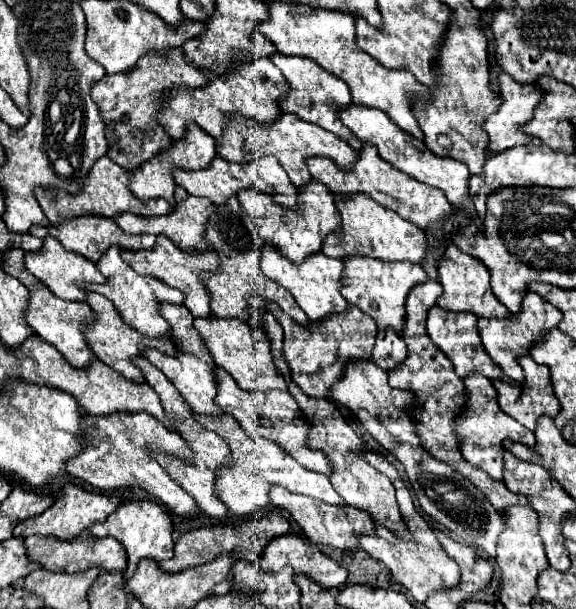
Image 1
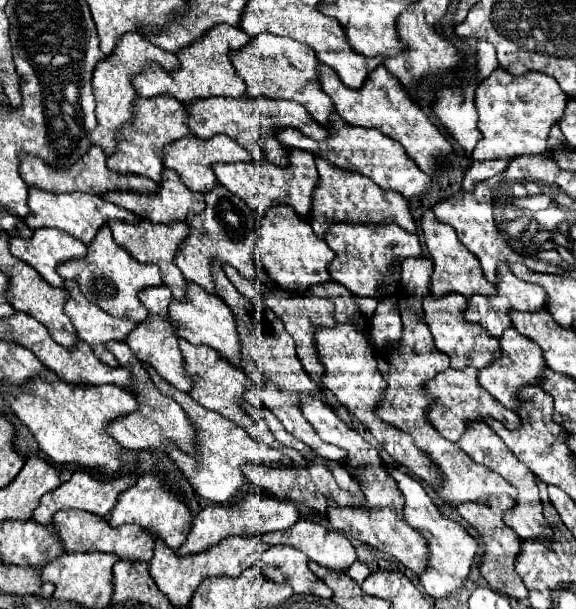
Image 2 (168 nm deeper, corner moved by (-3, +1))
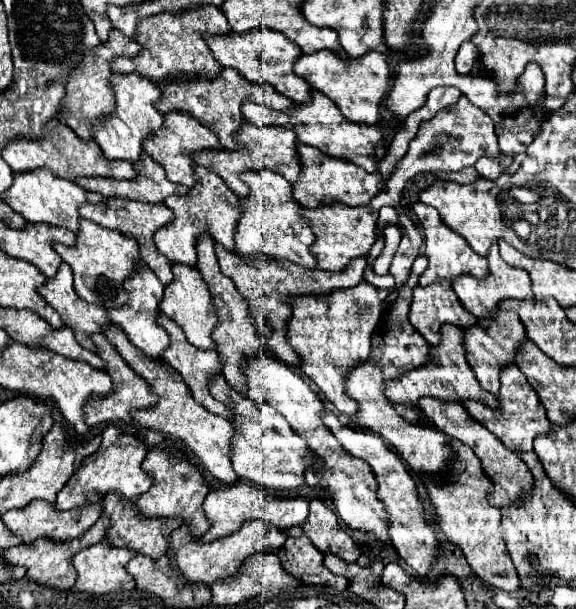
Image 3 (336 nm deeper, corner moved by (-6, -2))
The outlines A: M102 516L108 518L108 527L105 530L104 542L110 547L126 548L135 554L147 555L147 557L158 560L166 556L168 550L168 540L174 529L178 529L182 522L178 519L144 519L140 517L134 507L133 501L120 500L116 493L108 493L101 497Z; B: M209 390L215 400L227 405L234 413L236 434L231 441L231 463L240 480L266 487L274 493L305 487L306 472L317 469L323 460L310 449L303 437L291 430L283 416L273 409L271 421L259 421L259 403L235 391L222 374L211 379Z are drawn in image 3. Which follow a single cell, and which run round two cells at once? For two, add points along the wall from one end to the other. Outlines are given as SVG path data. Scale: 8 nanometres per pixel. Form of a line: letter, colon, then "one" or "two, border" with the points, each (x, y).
A: one
B: one

